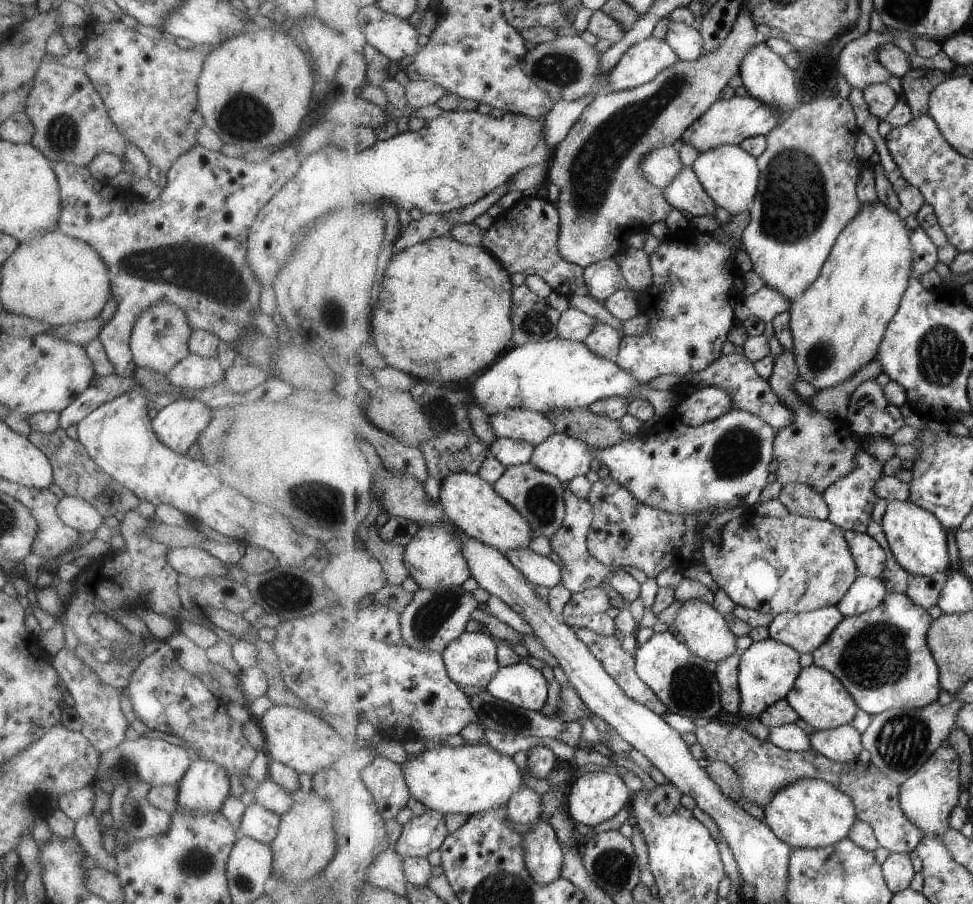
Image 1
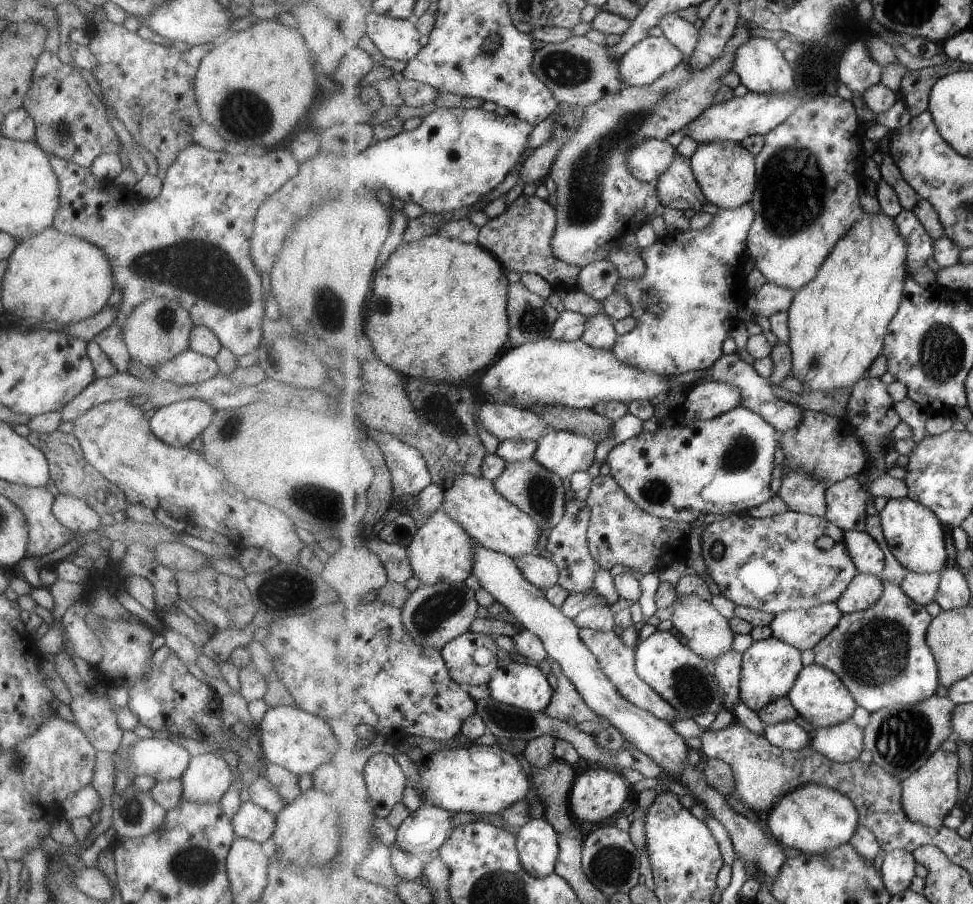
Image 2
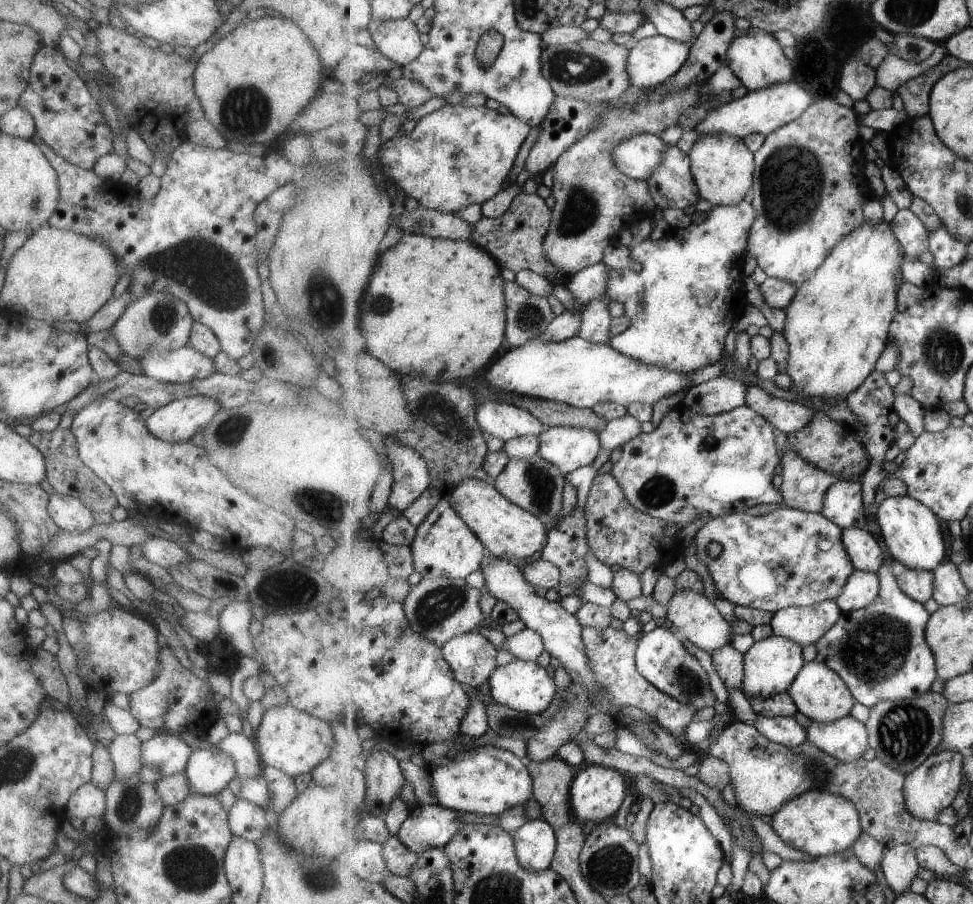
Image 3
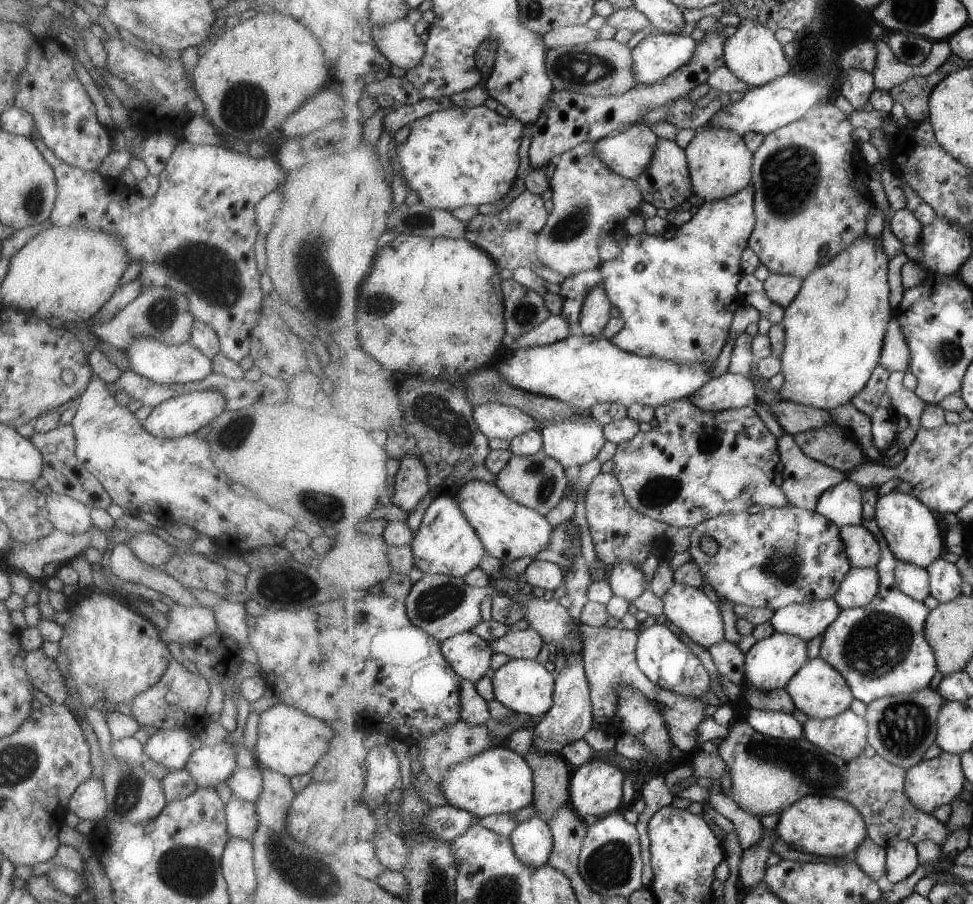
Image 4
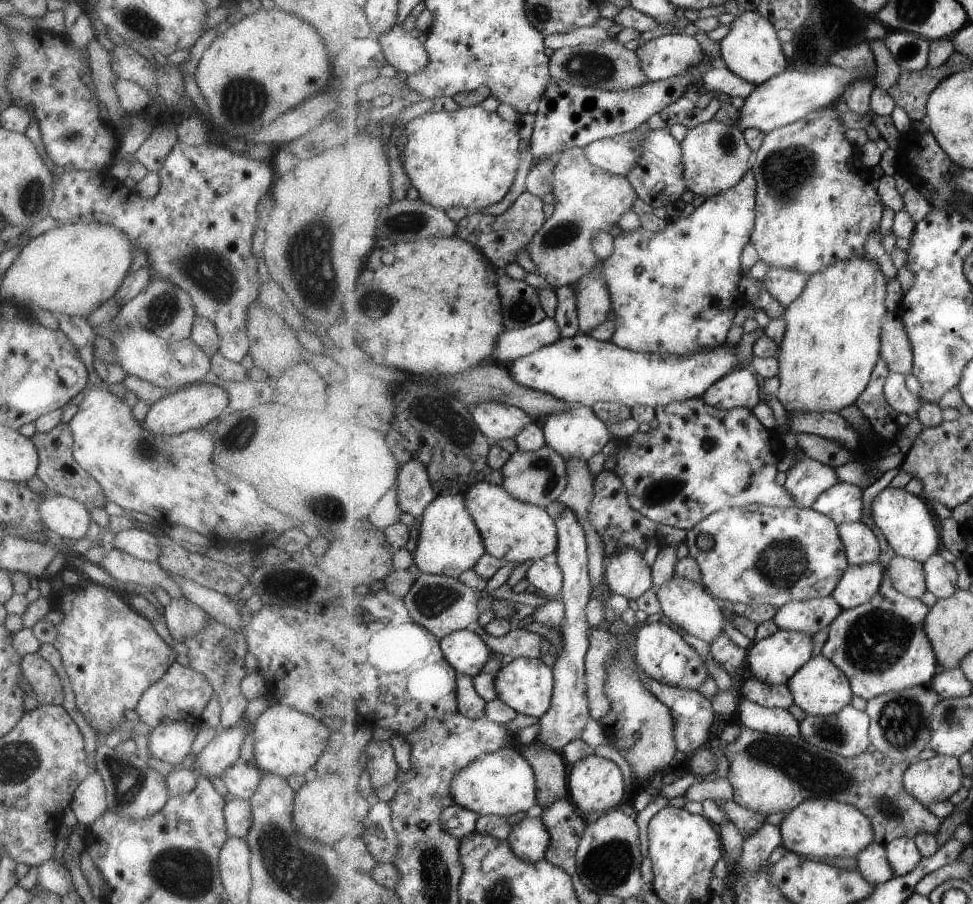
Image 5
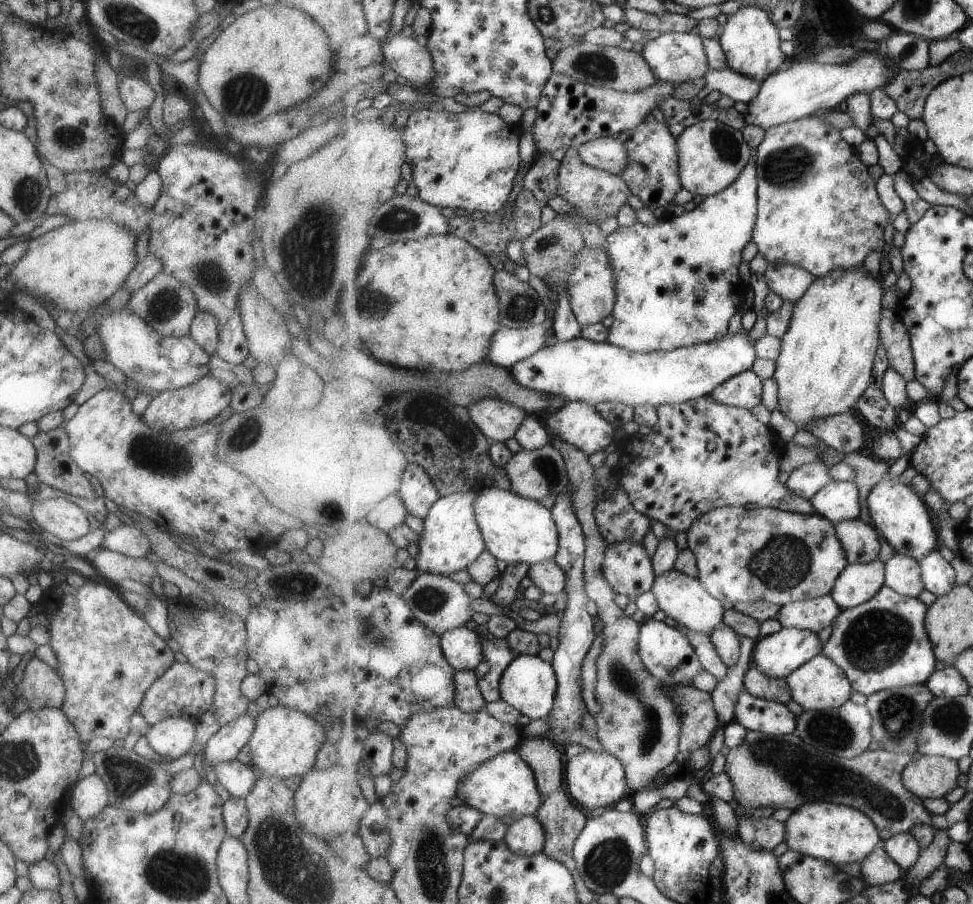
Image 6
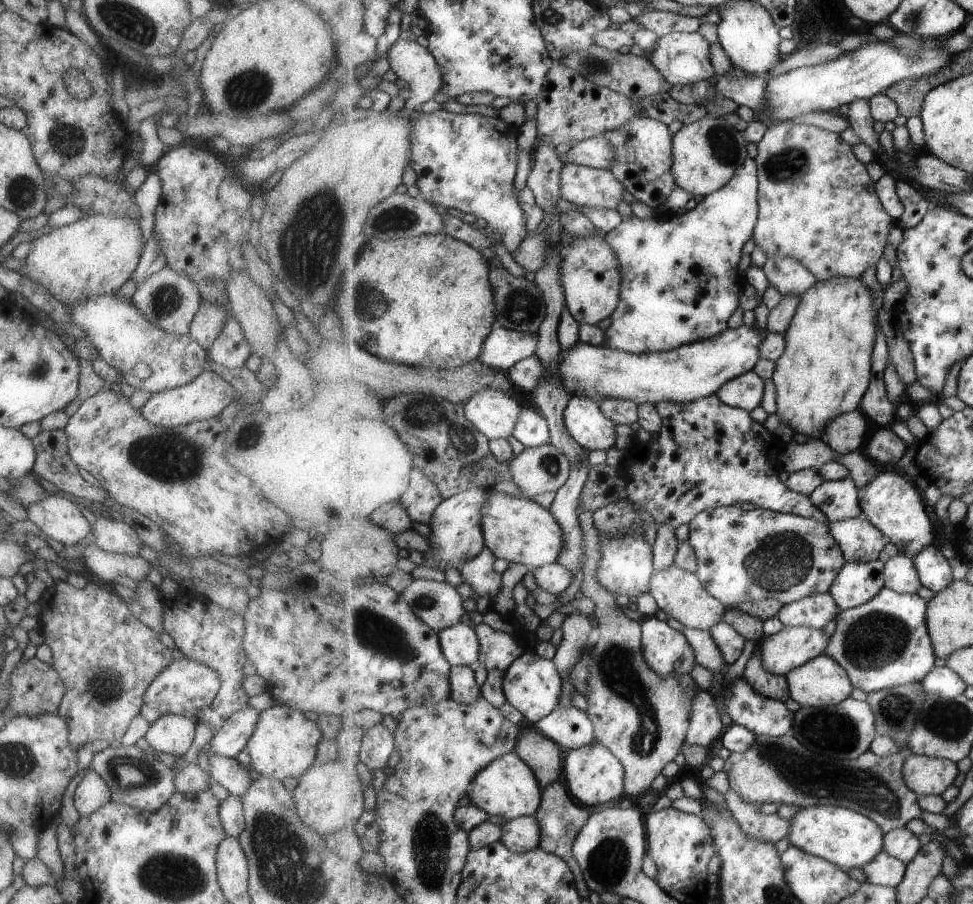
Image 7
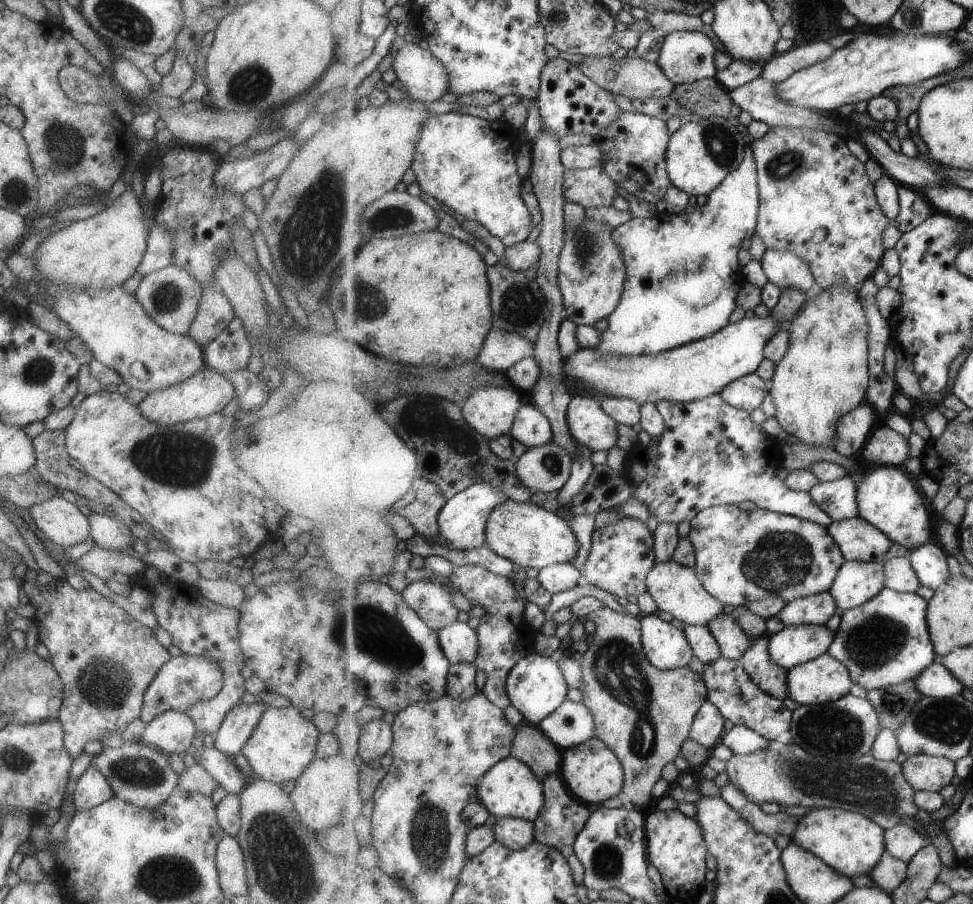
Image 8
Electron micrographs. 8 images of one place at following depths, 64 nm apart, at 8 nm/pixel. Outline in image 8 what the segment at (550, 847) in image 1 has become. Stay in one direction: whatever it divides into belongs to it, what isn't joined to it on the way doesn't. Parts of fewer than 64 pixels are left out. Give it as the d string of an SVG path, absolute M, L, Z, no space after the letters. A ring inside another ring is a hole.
M501 818L494 825L497 841L511 850L525 850L537 838L536 823L525 818Z

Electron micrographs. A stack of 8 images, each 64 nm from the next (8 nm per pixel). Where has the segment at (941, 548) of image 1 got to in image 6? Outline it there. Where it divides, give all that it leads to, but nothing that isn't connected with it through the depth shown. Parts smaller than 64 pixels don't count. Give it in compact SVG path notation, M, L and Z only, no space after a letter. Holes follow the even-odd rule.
M882 478L866 497L868 512L875 527L883 534L890 546L901 554L921 560L941 544L937 528L924 498L908 484Z

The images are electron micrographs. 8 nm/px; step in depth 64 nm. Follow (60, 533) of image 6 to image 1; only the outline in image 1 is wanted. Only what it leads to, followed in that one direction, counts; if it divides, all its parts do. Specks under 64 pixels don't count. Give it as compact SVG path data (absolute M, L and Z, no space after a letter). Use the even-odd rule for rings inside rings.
M64 495L57 502L55 512L63 524L77 532L93 532L103 523L103 517L91 504L69 495Z

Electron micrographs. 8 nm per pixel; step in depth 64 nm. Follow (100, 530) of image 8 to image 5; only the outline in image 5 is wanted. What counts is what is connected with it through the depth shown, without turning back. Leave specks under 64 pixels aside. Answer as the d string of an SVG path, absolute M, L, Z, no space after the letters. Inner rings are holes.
M136 527L117 532L113 536L113 549L115 548L127 552L133 558L156 563L161 554L159 540L149 532Z

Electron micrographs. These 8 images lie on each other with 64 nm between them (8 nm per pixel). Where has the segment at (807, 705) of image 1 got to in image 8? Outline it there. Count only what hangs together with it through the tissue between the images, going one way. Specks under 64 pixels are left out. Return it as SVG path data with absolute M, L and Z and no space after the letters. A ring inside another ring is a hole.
M828 652L788 671L789 697L799 705L841 700L853 683L849 667Z

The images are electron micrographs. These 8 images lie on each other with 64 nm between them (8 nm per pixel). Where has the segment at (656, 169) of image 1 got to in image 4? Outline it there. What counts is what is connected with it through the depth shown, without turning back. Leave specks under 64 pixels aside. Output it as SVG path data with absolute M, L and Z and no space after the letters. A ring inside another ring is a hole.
M639 123L622 133L598 140L595 146L597 154L617 174L636 179L651 164L657 140L659 138L653 129L647 124Z

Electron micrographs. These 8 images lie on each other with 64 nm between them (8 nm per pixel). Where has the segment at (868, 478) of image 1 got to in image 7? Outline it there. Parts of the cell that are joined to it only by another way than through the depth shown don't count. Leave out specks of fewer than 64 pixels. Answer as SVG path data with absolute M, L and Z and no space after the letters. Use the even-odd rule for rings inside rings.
M849 476L843 480L824 481L810 497L832 523L864 516L859 495L857 483Z

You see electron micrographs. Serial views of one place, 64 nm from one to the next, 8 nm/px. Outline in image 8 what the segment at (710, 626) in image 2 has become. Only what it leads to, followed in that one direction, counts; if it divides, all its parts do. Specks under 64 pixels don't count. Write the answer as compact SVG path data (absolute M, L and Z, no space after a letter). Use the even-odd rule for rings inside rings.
M674 560L653 567L648 576L648 592L660 610L668 612L674 618L683 621L685 625L709 626L709 622L719 617L725 608L724 603L701 584L696 569L681 566Z

